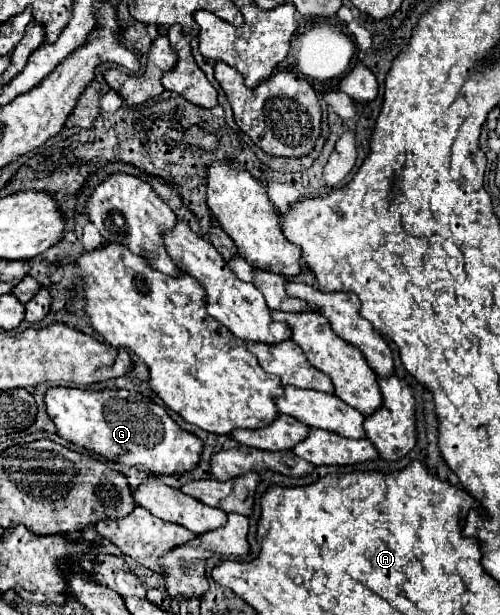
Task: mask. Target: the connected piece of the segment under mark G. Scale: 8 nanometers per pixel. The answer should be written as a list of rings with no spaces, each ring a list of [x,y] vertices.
[[[51,386],[45,392],[45,406],[47,414],[57,426],[57,434],[81,448],[93,450],[99,456],[105,456],[111,462],[121,462],[125,466],[143,466],[153,474],[177,474],[193,470],[199,462],[203,442],[185,432],[155,400],[127,392],[127,390],[81,390],[81,388],[65,388],[65,386]]]

